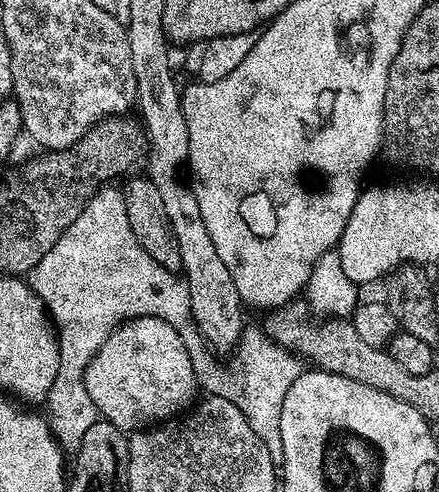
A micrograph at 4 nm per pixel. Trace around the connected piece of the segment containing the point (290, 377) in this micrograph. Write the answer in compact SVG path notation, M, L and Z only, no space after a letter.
M112 184L100 187L86 208L82 208L82 216L78 216L78 220L66 228L58 244L54 244L54 248L50 248L50 252L38 260L30 275L32 290L48 309L48 317L55 325L56 339L60 342L58 373L54 376L54 384L50 384L46 399L48 425L60 449L75 452L82 444L82 436L86 436L90 424L98 420L96 405L94 400L90 400L90 392L86 392L84 383L83 373L88 355L99 346L105 331L111 330L117 319L123 318L126 312L142 308L130 300L150 300L150 308L154 308L154 296L158 296L162 300L162 308L156 314L168 319L178 336L182 336L186 352L190 352L190 358L195 359L197 383L203 389L205 386L209 395L233 399L246 416L250 428L254 428L258 440L266 444L266 452L270 452L272 463L277 468L283 467L280 431L282 400L286 400L290 384L294 384L294 380L298 380L302 373L301 359L279 348L248 350L240 370L220 371L216 363L217 355L206 345L204 337L196 329L196 321L192 319L190 292L177 285L173 278L141 253L142 244L138 244L126 216L123 193L114 187Z

